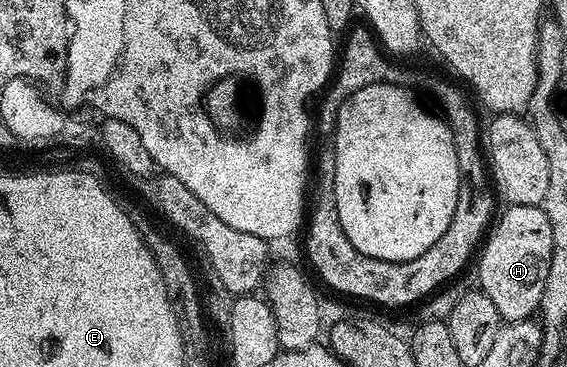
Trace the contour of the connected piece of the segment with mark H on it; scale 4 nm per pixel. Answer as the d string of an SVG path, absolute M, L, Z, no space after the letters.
M511 205L504 211L480 246L475 261L477 284L495 303L502 322L527 321L540 310L547 267L551 267L551 223L541 205Z

